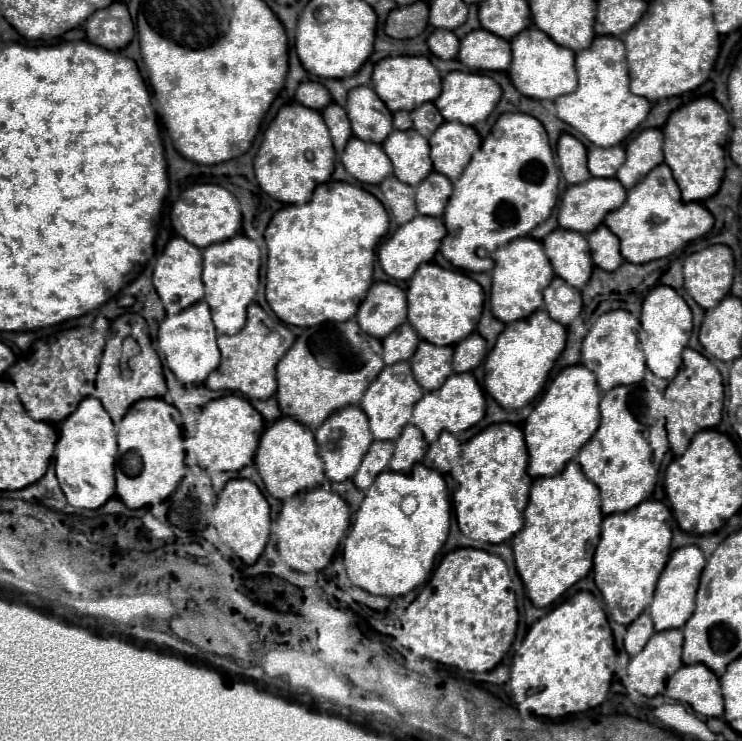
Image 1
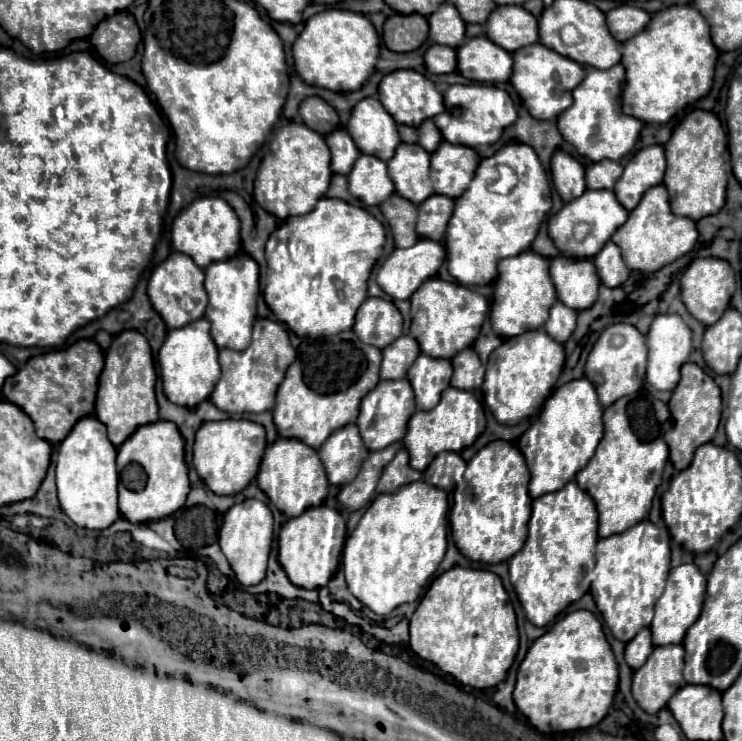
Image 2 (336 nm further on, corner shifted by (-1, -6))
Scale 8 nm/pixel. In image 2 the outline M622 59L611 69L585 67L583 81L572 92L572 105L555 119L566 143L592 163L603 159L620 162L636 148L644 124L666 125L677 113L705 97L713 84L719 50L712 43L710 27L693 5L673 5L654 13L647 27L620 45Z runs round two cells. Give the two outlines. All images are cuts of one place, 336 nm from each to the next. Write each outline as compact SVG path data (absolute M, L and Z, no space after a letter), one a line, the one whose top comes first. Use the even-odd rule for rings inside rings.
M673 5L652 14L647 27L624 41L620 47L620 65L626 71L621 97L624 115L635 117L644 124L666 125L677 113L691 108L692 104L705 97L712 89L719 50L712 43L707 20L693 5Z
M618 64L611 69L601 70L585 67L583 81L572 92L572 105L555 119L556 127L566 143L573 145L579 155L592 163L603 159L620 162L636 148L636 142L644 123L624 115L621 106L622 87L626 71Z

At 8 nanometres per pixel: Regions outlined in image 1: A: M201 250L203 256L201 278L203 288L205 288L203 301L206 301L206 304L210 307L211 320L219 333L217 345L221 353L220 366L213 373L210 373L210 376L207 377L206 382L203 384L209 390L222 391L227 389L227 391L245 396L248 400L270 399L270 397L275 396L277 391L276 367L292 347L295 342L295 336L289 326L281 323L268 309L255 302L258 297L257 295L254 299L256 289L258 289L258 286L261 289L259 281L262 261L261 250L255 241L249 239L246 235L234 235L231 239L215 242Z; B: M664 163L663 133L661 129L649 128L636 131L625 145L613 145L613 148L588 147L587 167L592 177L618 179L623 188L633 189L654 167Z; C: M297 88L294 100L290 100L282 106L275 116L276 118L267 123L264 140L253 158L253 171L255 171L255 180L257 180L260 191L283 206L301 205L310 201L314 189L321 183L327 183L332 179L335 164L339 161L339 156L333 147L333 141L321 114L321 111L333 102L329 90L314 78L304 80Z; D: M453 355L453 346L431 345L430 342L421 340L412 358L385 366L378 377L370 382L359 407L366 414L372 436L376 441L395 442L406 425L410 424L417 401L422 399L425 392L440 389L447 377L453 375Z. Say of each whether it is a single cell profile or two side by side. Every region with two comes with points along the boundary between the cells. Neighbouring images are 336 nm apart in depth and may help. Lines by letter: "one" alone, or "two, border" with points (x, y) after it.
A: two, border (255, 302), (246, 309), (246, 320), (241, 329), (234, 334), (219, 334)
B: two, border (624, 145), (625, 158), (618, 167), (615, 176)
C: two, border (293, 101), (307, 107), (320, 112)
D: two, border (408, 361), (413, 378), (424, 392)

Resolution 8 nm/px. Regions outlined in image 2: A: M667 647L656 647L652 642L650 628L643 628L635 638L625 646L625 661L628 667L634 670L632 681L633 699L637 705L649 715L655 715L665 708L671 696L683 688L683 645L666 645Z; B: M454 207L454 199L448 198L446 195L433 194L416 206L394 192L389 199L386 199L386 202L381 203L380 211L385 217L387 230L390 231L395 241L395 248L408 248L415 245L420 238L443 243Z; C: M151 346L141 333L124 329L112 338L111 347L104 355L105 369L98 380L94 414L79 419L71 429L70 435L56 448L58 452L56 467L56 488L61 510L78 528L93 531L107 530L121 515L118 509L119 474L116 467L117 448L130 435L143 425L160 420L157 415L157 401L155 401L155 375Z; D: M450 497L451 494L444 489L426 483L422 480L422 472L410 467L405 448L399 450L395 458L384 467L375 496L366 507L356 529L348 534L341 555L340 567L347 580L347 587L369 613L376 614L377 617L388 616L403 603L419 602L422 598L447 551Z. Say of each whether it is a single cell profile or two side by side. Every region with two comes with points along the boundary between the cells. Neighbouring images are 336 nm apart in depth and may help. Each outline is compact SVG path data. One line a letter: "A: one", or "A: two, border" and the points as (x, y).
A: two, border (654, 646), (646, 660), (634, 670)
B: two, border (418, 206), (415, 233), (419, 238)
C: two, border (94, 414), (106, 429), (108, 440), (116, 448)
D: two, border (421, 480), (409, 482), (394, 492), (382, 492), (375, 495)

